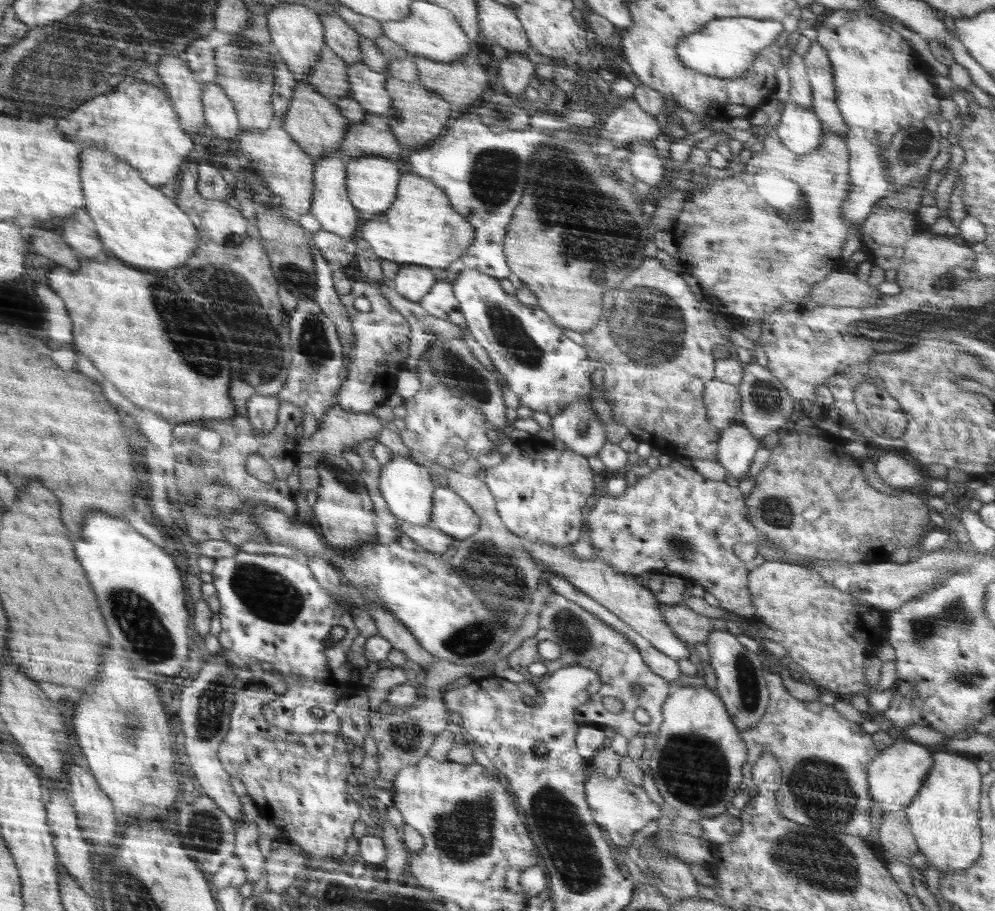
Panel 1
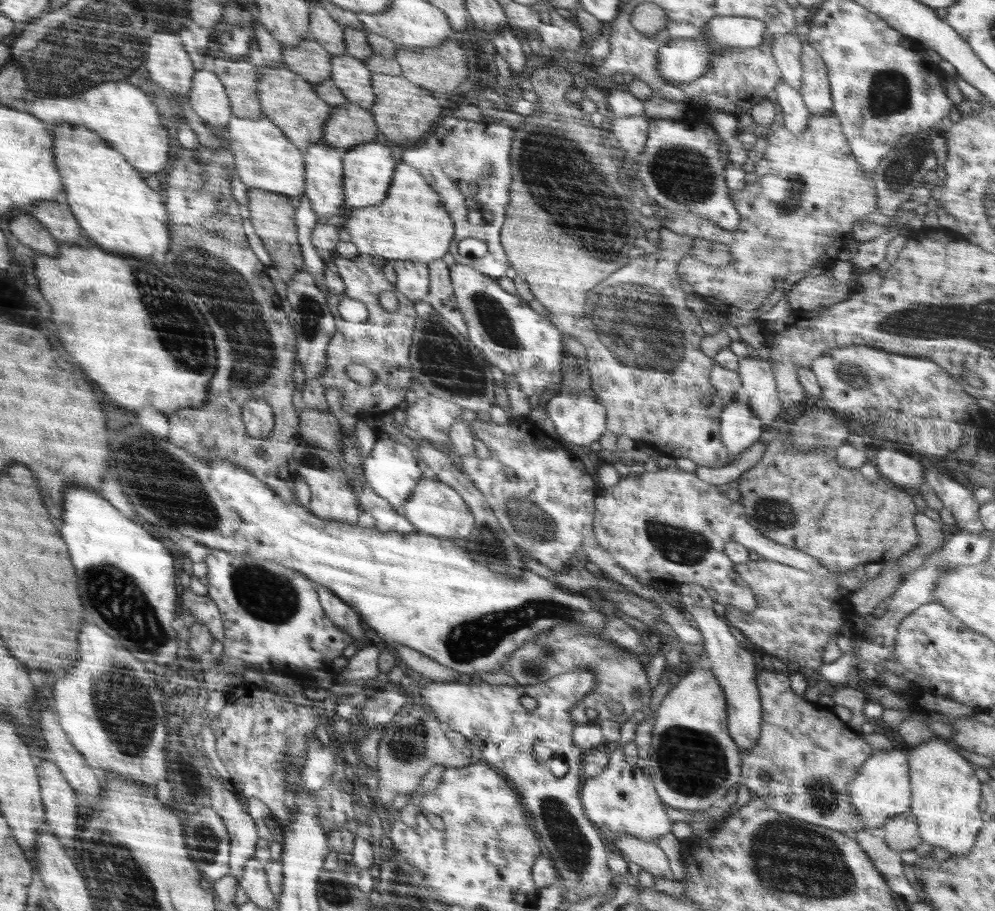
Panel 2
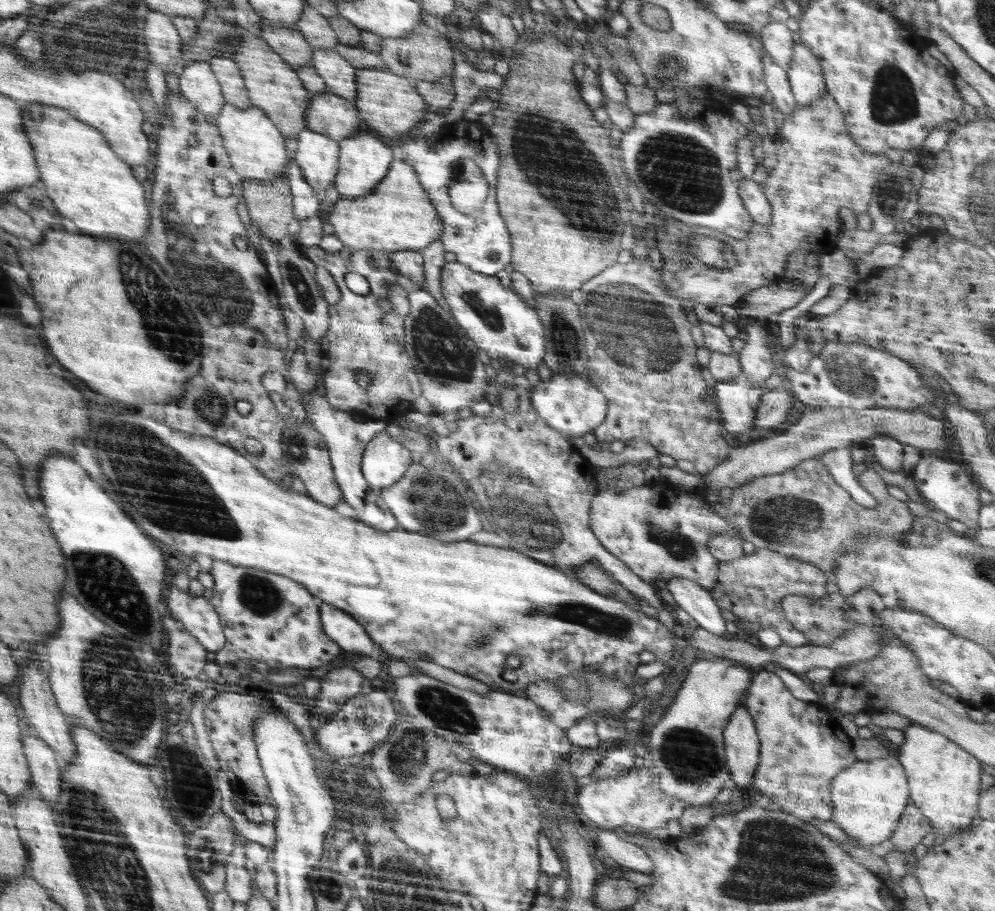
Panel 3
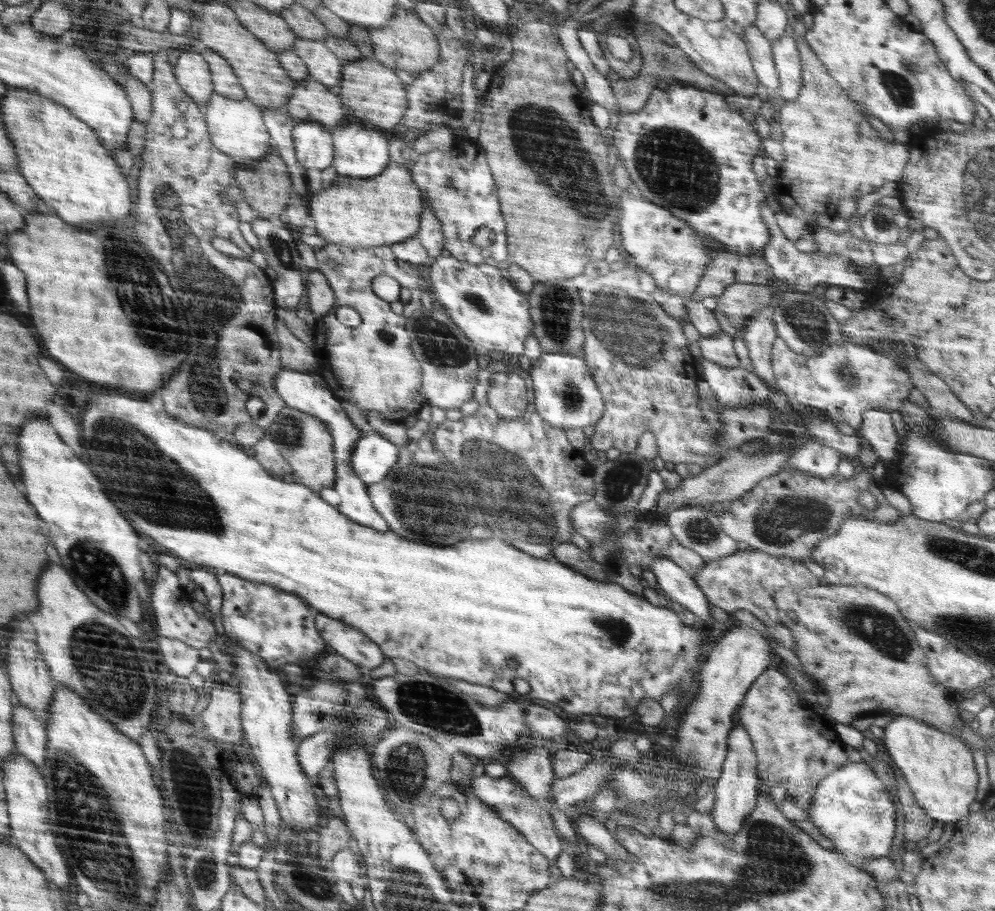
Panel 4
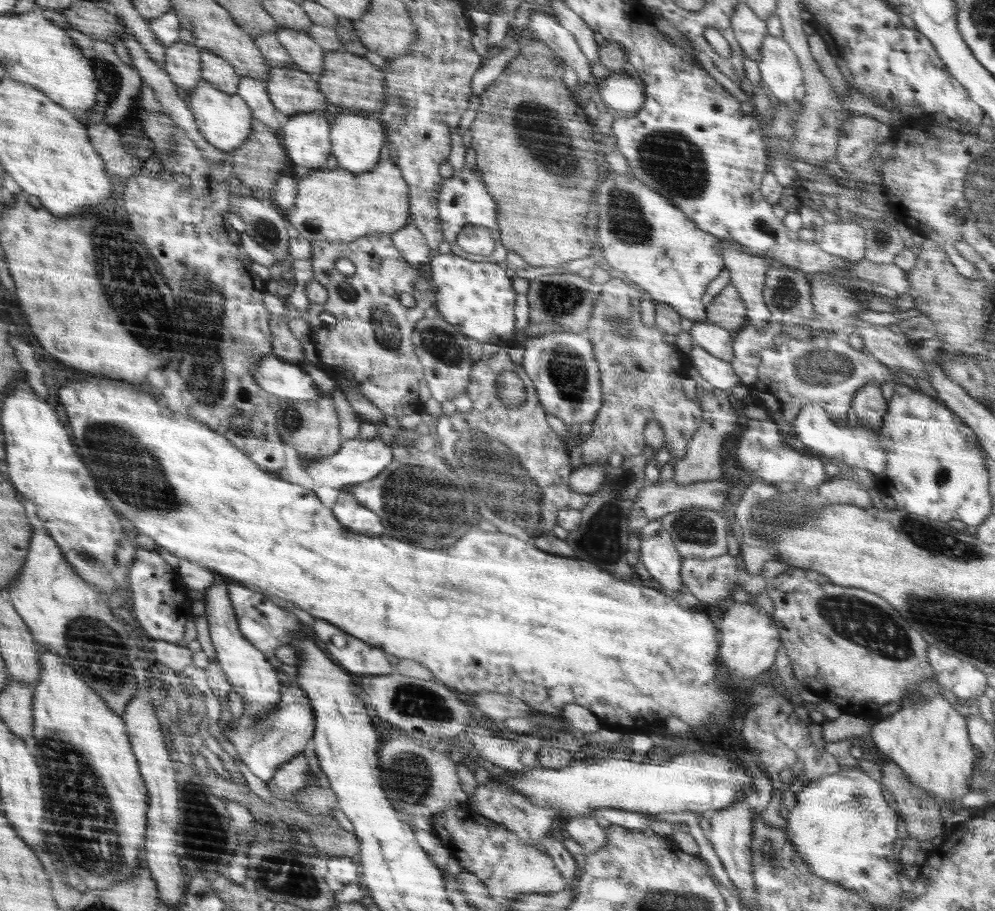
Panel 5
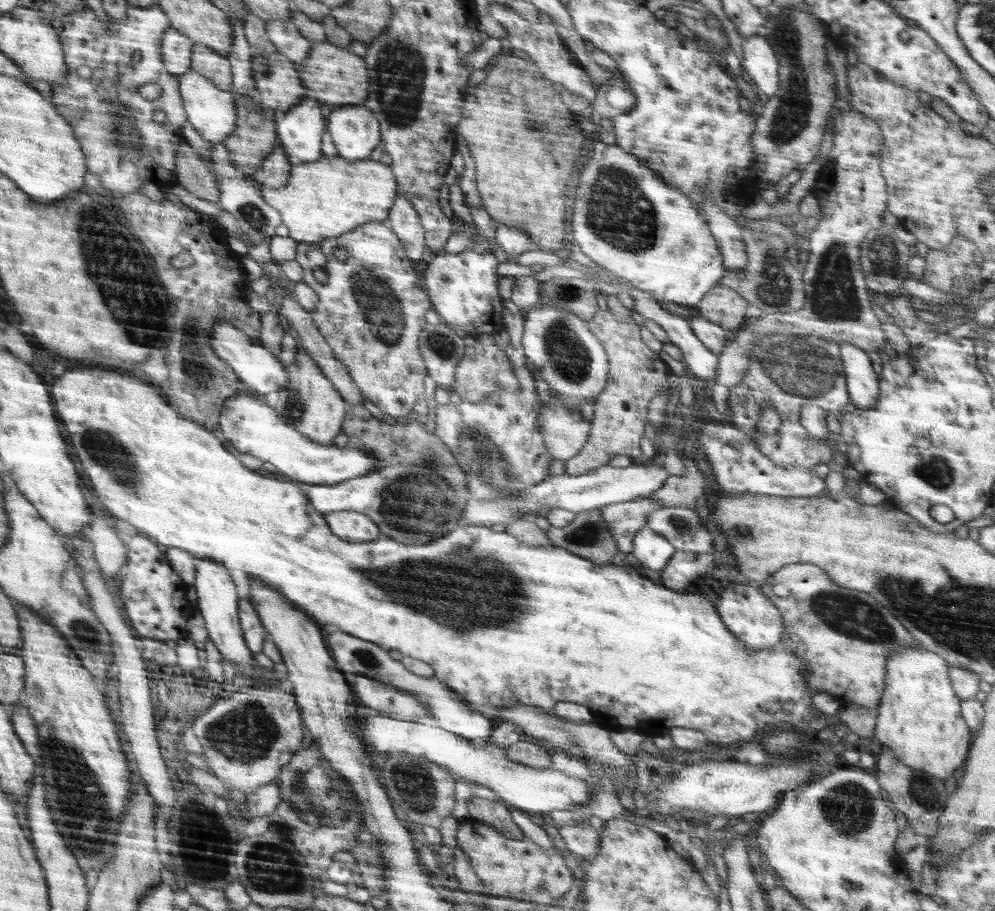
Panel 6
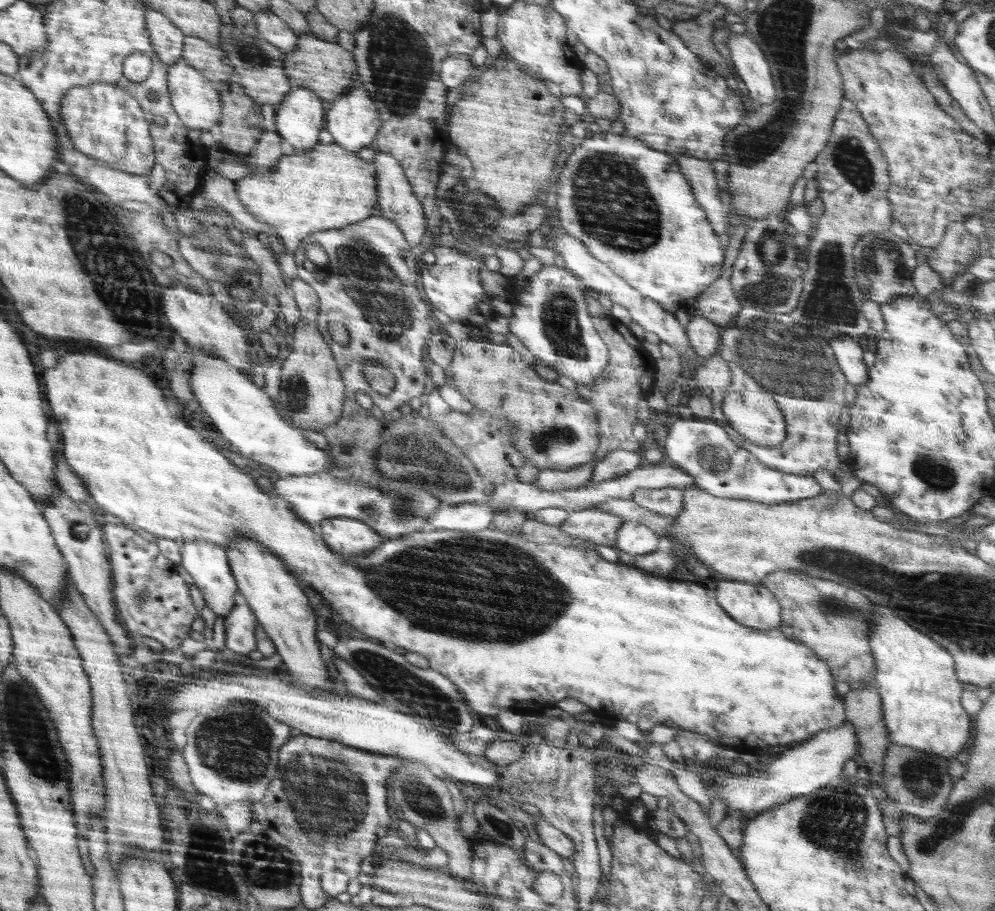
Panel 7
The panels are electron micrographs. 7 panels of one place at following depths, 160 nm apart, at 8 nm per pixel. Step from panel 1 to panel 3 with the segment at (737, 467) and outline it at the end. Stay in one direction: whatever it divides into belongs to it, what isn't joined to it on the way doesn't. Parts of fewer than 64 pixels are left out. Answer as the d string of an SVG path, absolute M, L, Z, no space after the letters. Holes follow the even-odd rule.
M775 371L761 385L753 385L744 374L726 382L715 383L715 393L727 432L734 437L737 434L752 432L756 410L763 395L784 382L784 377Z

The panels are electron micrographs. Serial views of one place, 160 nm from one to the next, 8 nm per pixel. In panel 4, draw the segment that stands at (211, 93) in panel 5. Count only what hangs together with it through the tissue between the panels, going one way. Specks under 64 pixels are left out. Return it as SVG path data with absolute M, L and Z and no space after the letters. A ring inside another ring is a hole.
M214 92L214 96L201 108L207 121L212 143L222 152L233 156L233 159L239 163L259 160L270 149L274 149L263 112L249 98L232 100Z

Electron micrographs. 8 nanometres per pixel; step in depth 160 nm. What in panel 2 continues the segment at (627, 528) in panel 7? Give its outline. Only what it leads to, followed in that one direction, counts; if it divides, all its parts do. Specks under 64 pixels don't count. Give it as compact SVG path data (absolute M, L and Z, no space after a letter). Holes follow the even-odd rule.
M677 583L677 593L684 604L684 611L703 634L701 649L706 652L706 665L716 675L720 688L724 690L728 714L727 729L730 738L735 740L742 756L742 753L751 750L757 742L762 722L760 691L758 691L758 683L756 682L758 672L753 654L750 648L744 647L736 640L724 618L716 615L712 609L712 597L703 586L696 583Z

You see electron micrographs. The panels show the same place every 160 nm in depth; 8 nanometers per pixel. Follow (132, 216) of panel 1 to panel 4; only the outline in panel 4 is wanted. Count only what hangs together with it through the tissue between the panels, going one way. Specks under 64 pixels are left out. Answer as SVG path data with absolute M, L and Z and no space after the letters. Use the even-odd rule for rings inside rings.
M8 89L2 100L2 117L8 129L16 153L20 159L19 173L34 188L36 197L40 197L47 207L56 210L55 214L70 224L102 224L106 220L124 220L130 214L130 188L118 170L97 131L90 128L74 112L57 101L24 89Z

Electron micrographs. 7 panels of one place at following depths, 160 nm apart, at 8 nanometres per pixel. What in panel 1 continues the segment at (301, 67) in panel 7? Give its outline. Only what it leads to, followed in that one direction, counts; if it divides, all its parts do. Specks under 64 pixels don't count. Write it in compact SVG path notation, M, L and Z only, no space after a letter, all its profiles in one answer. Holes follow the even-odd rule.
M386 78L385 89L391 98L391 107L382 115L389 124L390 130L400 144L409 149L417 150L428 146L440 134L446 131L450 124L450 103L438 93L429 91L418 81L403 81L396 78Z

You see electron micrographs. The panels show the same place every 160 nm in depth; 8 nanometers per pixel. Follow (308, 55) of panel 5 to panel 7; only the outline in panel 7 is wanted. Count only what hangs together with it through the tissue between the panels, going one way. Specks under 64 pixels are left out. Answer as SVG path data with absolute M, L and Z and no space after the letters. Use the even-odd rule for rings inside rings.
M258 11L254 13L254 22L257 26L257 34L266 42L281 48L284 53L298 47L299 35L272 11Z

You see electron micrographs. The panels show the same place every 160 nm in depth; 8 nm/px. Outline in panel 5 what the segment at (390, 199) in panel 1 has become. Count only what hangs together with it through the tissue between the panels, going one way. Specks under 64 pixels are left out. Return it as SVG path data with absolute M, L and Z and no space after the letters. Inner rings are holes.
M342 112L335 116L329 130L331 154L337 158L338 167L344 170L361 173L370 170L380 161L380 148L386 141L386 130L380 120L373 116L358 113Z

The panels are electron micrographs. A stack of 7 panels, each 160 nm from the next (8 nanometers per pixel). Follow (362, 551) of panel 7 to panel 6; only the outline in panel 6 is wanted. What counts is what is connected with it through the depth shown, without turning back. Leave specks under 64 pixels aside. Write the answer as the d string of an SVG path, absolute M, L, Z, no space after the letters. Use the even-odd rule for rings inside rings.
M340 510L326 513L323 518L340 540L366 542L380 536L376 522L361 512Z

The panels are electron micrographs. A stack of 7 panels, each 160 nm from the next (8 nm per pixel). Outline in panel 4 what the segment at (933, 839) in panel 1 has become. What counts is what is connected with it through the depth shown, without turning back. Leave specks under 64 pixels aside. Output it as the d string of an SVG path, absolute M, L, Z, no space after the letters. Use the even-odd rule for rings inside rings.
M897 715L883 730L886 750L909 784L919 806L936 821L963 823L971 813L968 806L975 801L978 788L978 773L971 748L958 735L908 715Z

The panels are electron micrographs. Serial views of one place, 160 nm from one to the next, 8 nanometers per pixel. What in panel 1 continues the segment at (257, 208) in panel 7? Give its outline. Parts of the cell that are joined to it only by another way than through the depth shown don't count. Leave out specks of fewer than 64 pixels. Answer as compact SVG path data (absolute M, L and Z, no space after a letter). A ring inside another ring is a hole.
M404 167L392 207L373 219L362 221L358 238L366 240L371 251L384 260L443 271L451 262L462 258L475 237L474 227L454 212L448 200L449 196L429 178L414 176Z

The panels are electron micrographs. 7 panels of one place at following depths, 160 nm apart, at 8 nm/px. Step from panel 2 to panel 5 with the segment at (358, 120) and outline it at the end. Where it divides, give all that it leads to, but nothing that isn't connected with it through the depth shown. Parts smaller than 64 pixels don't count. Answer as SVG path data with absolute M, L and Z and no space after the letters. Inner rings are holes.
M295 66L274 67L264 81L269 99L278 113L289 117L298 113L325 114L329 102L312 74Z

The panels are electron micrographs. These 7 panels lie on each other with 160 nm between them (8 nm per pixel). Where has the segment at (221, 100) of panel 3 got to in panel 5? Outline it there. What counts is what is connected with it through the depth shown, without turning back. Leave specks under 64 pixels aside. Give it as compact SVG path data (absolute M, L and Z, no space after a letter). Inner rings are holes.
M174 42L166 52L166 71L171 81L184 89L196 90L202 82L202 50L197 45Z

